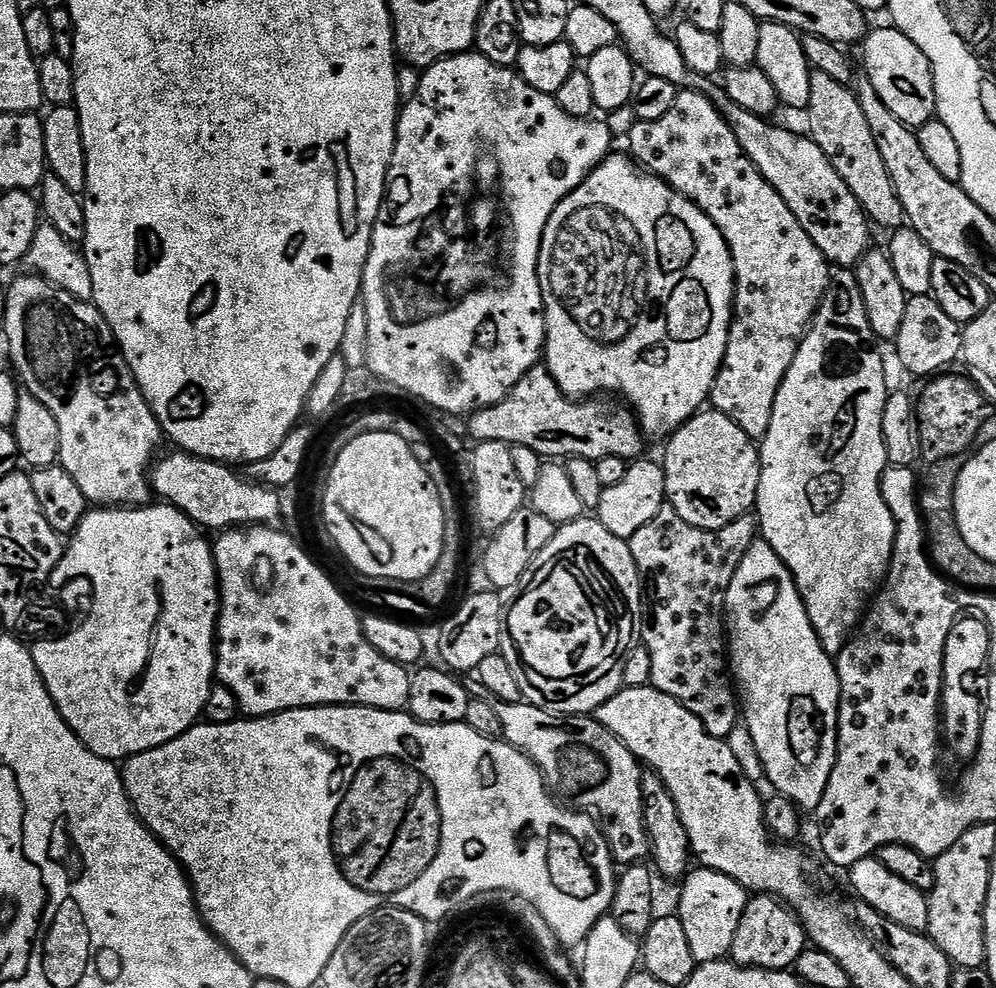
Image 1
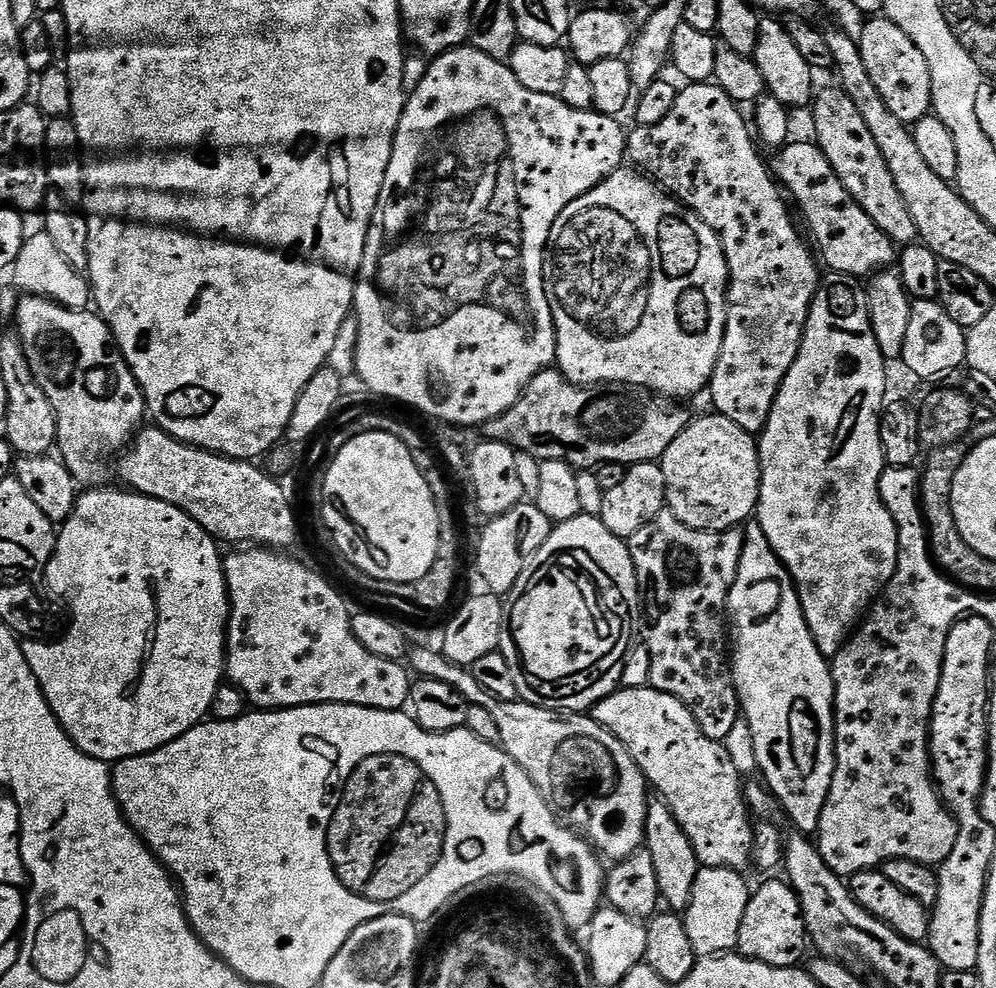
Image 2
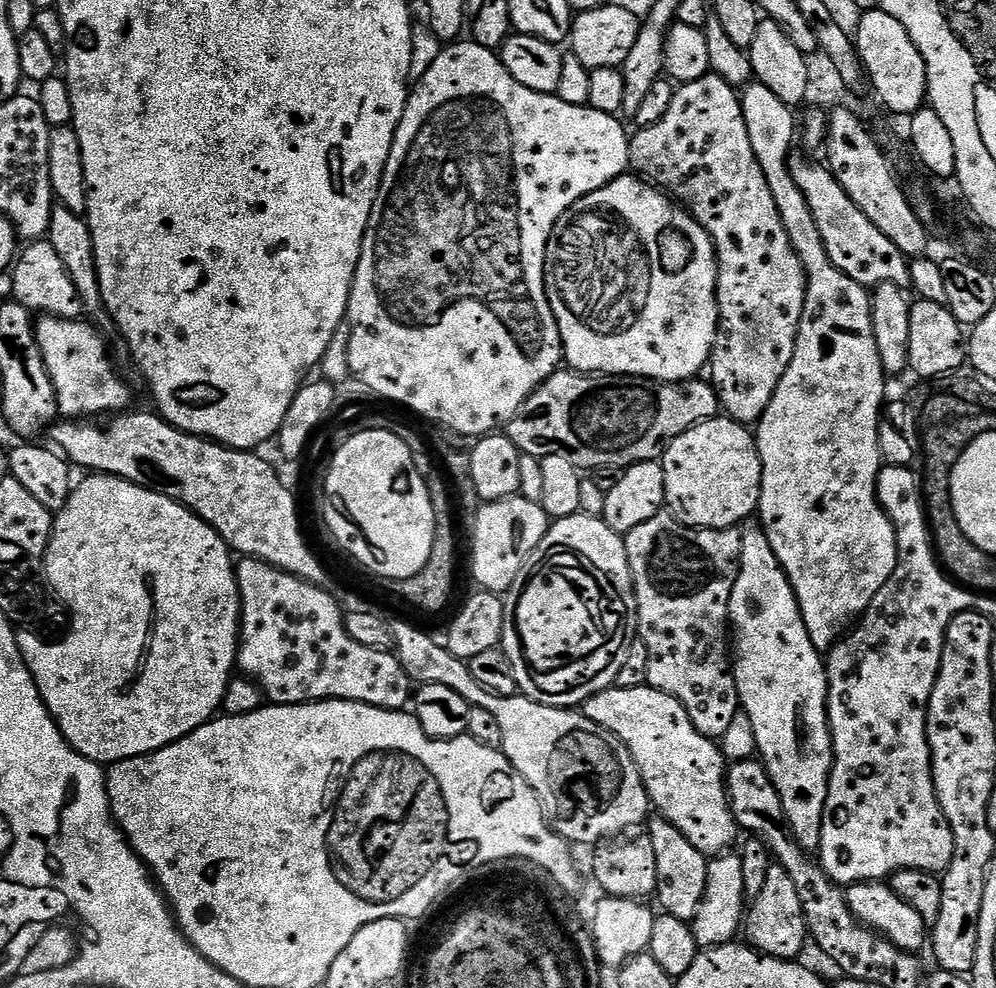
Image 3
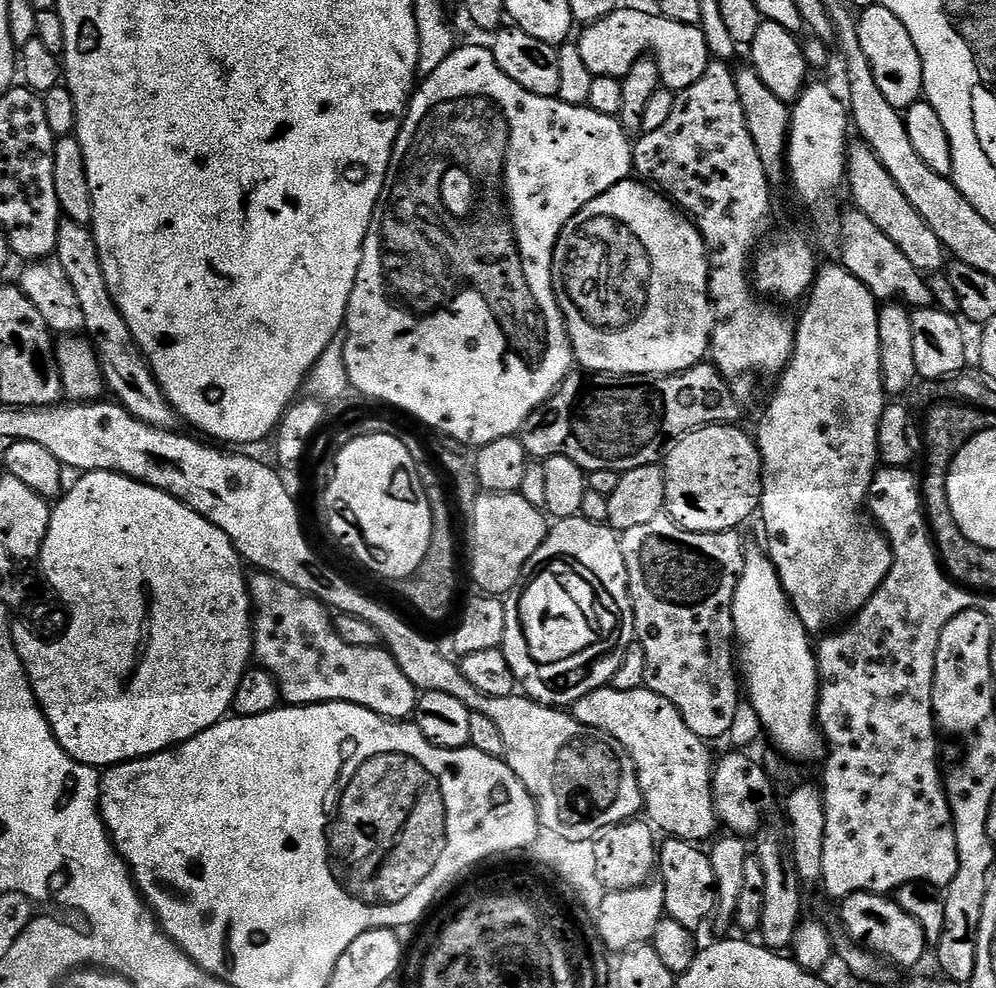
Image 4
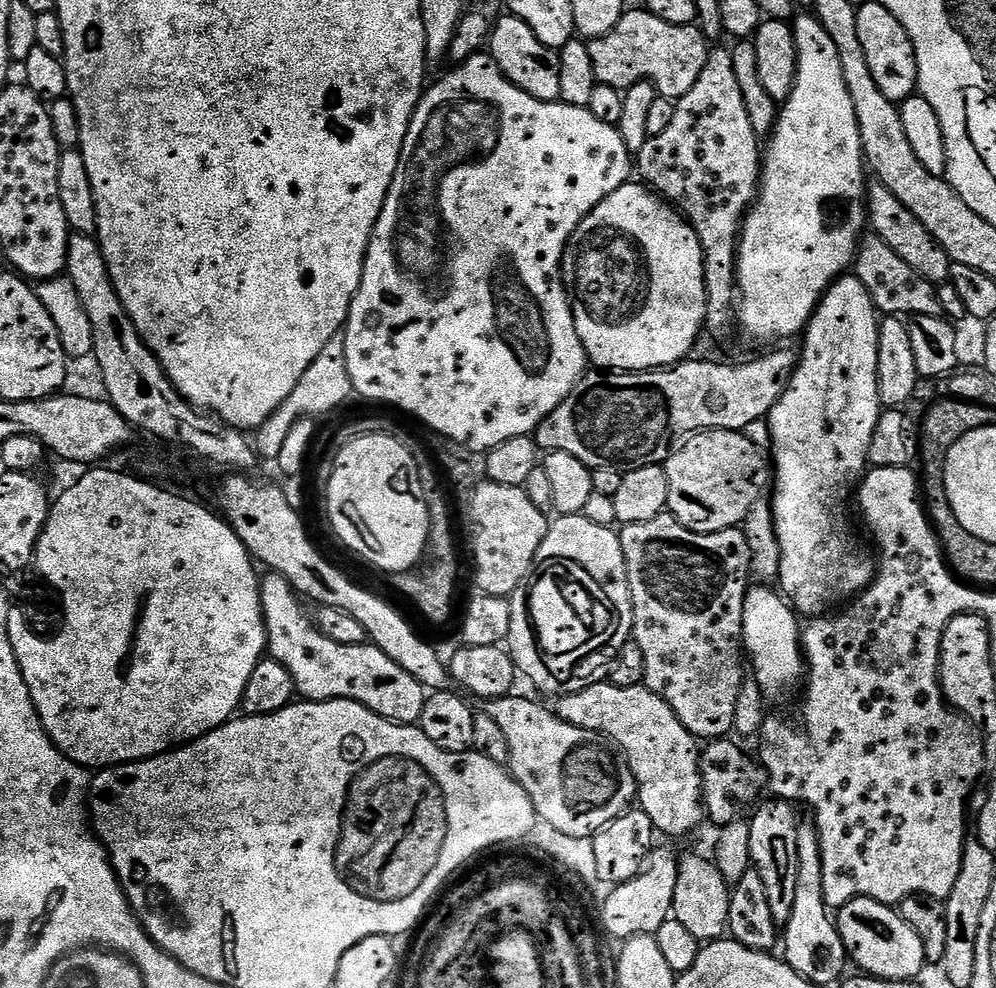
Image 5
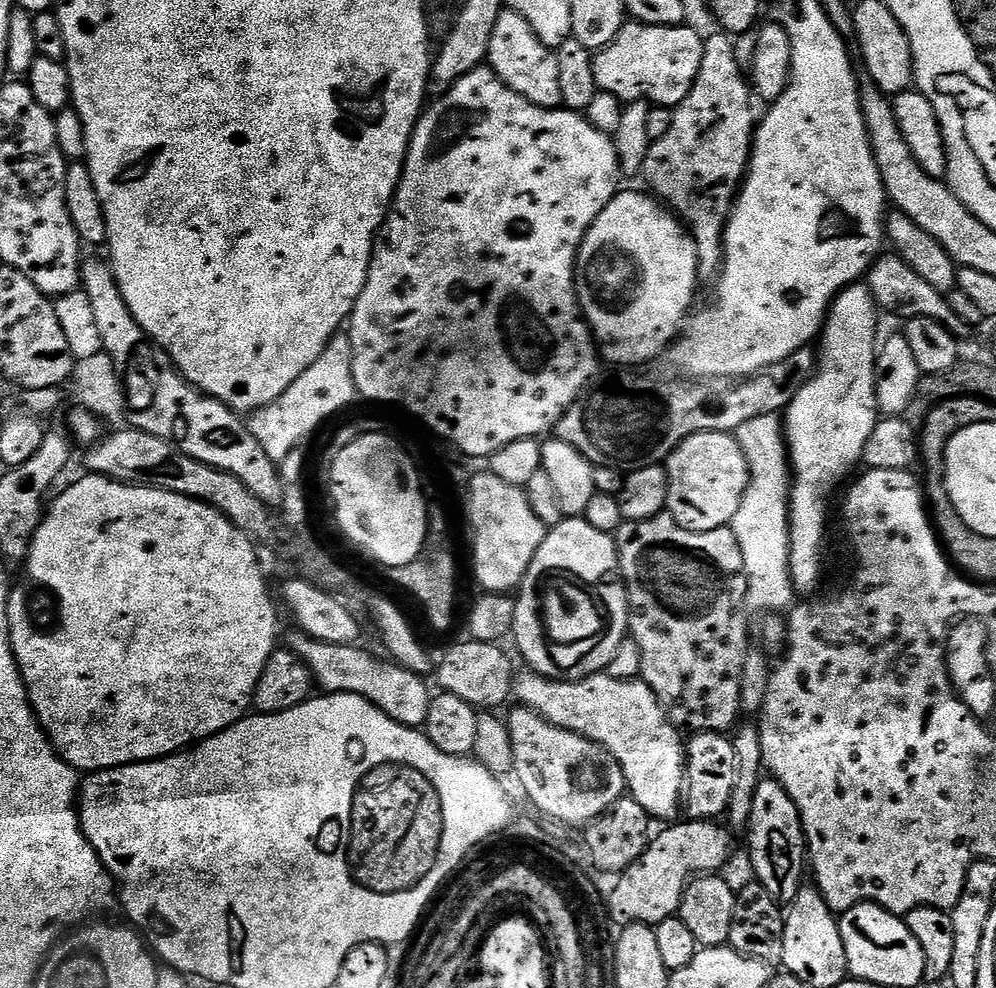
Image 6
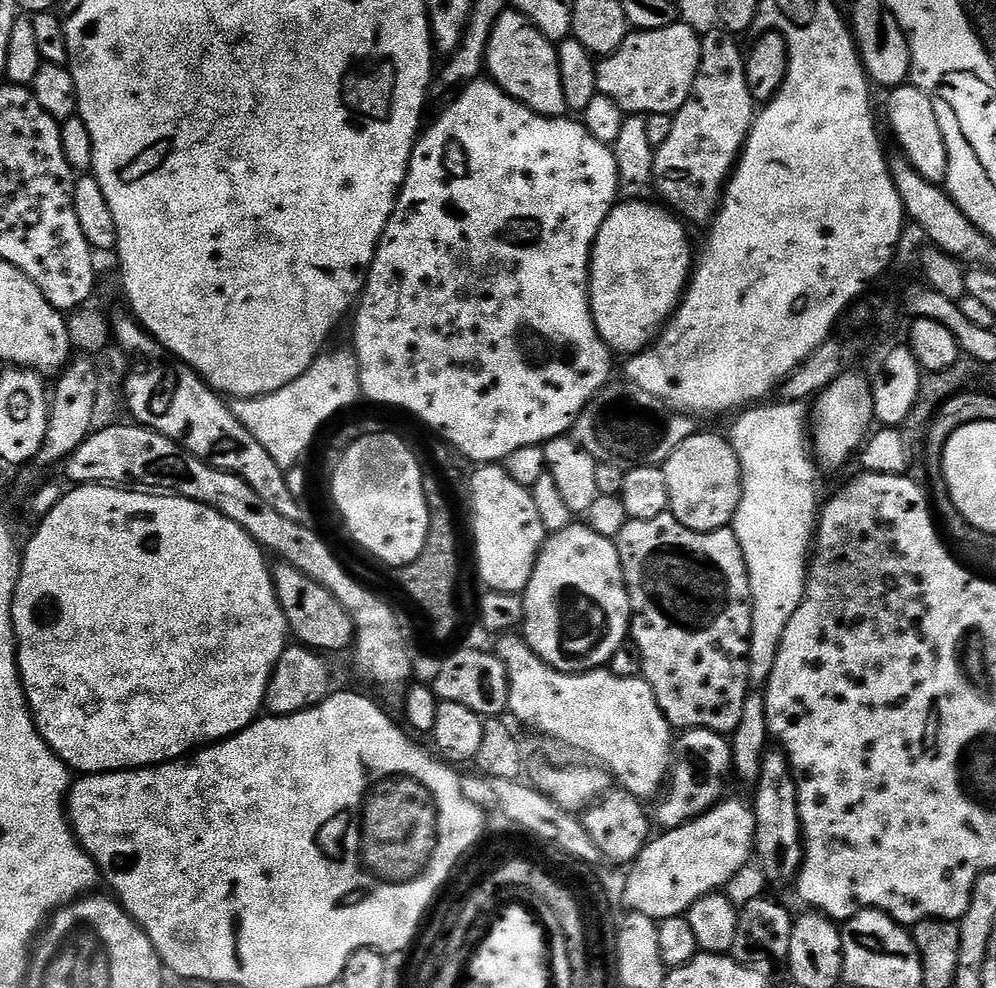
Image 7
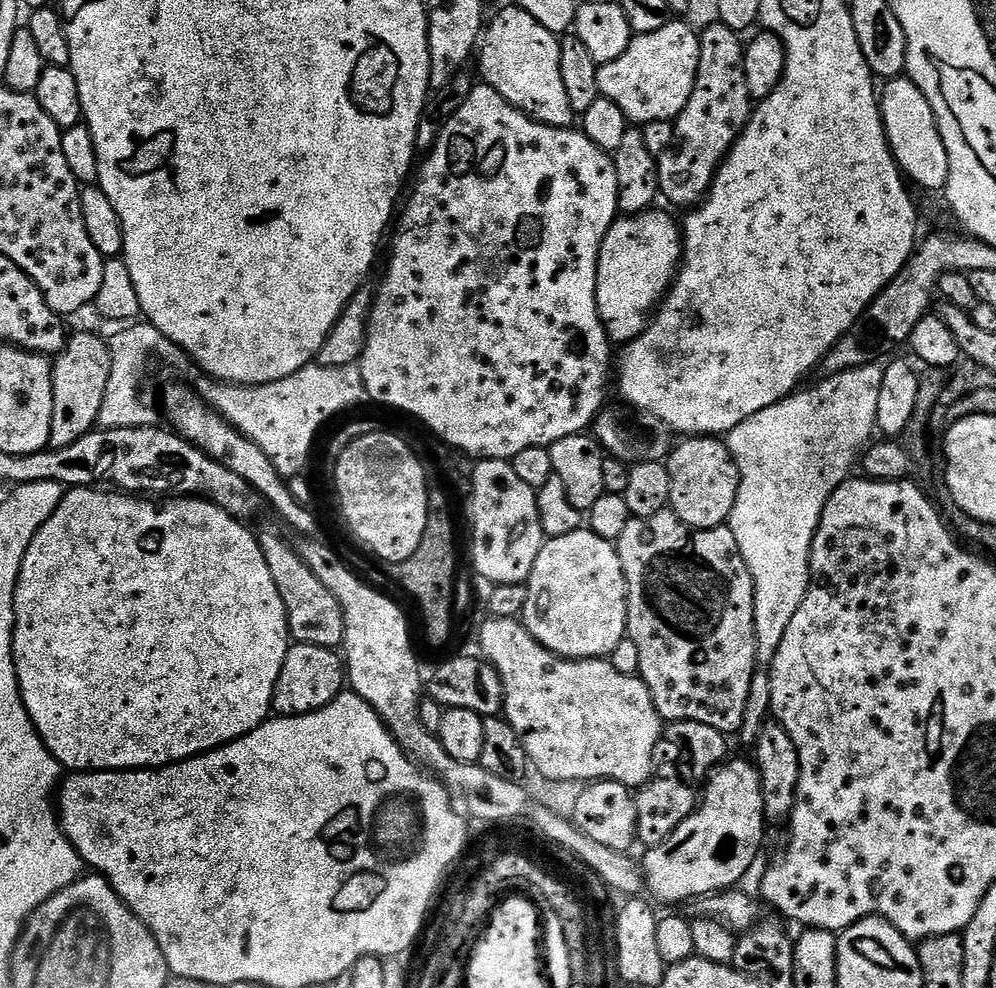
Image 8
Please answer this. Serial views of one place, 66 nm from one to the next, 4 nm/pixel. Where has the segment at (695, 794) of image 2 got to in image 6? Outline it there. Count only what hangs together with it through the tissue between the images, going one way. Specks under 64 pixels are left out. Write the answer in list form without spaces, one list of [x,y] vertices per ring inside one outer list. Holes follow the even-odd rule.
[[[531,670],[525,671],[525,673],[525,676],[522,677],[521,680],[519,677],[514,684],[515,699],[519,701],[523,707],[531,708],[532,711],[537,712],[537,714],[541,716],[543,720],[548,720],[554,726],[558,726],[559,728],[565,728],[568,732],[573,732],[579,736],[584,736],[587,738],[587,740],[592,740],[594,743],[600,744],[610,754],[614,754],[614,758],[619,762],[619,764],[622,766],[622,770],[624,771],[624,782],[626,785],[627,795],[631,797],[631,799],[636,800],[638,802],[638,806],[642,806],[642,810],[646,810],[649,816],[652,817],[653,821],[660,822],[660,820],[668,820],[664,822],[672,822],[679,817],[676,816],[679,814],[679,812],[681,815],[682,797],[686,792],[686,744],[683,739],[680,741],[680,735],[682,735],[681,729],[668,719],[668,714],[661,706],[660,699],[658,699],[658,697],[652,693],[650,686],[645,684],[643,679],[615,680],[606,674],[601,674],[599,676],[590,676],[587,680],[569,682],[566,680],[548,680],[544,676],[539,676],[537,672],[533,672]]]

